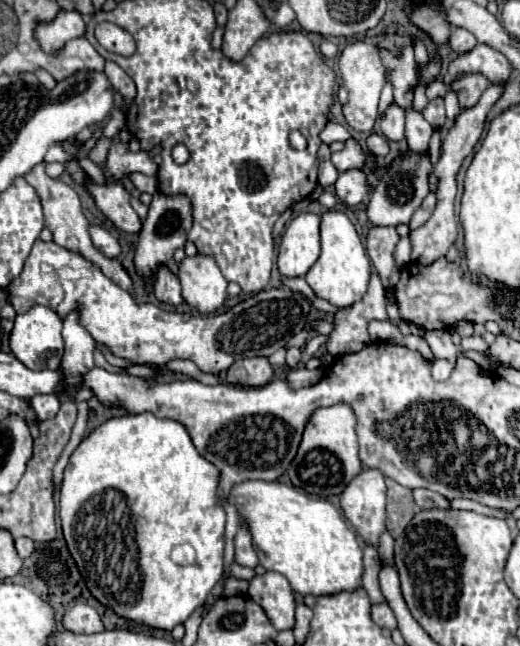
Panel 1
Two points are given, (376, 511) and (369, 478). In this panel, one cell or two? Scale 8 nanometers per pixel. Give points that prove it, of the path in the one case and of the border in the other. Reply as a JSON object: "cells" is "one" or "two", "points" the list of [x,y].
{"cells":"one","points":[[369,495]]}

